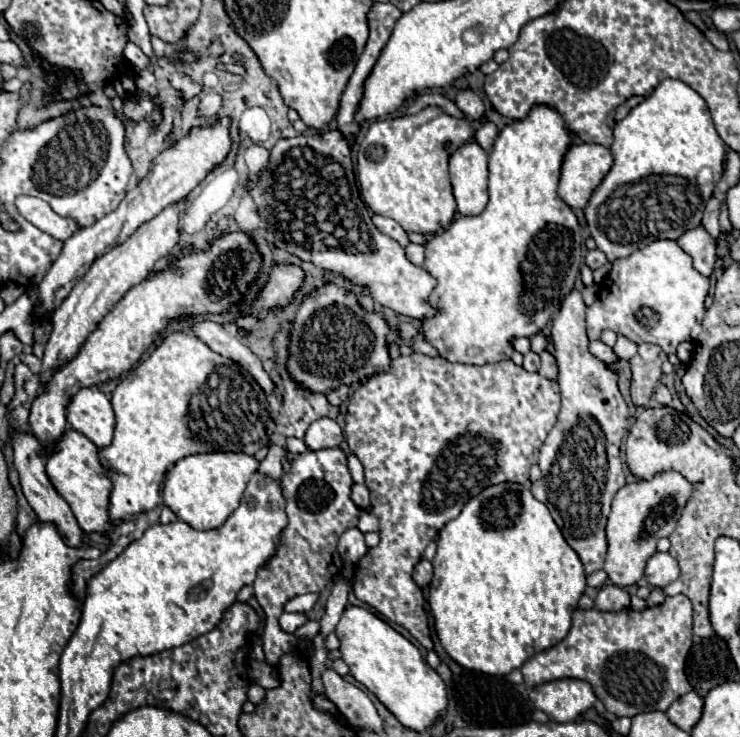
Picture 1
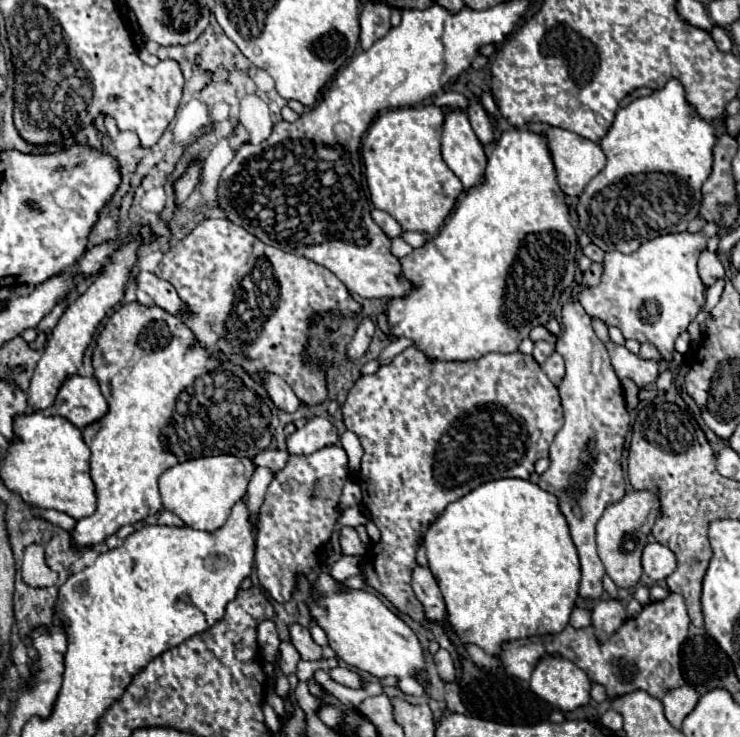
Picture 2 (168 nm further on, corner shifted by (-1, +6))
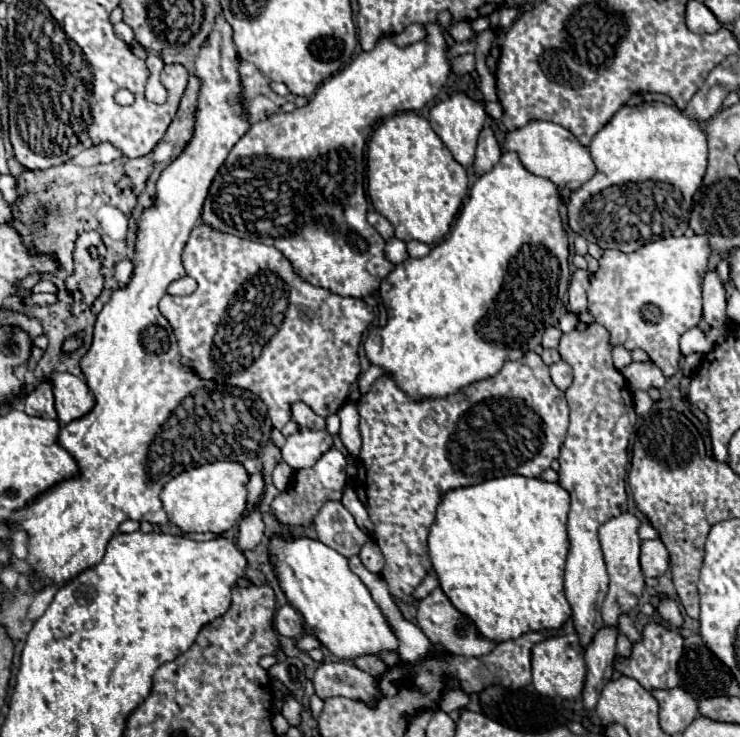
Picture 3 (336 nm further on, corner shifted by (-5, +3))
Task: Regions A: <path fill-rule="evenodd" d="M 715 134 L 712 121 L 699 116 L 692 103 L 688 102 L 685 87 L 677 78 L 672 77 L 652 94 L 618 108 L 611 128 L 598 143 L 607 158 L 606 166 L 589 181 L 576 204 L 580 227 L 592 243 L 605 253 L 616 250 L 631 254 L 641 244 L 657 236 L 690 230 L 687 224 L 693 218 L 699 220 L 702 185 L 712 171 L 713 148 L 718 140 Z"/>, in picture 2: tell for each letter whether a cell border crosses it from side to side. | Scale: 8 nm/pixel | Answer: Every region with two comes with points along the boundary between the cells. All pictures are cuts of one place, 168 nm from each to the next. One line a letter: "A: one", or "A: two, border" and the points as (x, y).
A: one

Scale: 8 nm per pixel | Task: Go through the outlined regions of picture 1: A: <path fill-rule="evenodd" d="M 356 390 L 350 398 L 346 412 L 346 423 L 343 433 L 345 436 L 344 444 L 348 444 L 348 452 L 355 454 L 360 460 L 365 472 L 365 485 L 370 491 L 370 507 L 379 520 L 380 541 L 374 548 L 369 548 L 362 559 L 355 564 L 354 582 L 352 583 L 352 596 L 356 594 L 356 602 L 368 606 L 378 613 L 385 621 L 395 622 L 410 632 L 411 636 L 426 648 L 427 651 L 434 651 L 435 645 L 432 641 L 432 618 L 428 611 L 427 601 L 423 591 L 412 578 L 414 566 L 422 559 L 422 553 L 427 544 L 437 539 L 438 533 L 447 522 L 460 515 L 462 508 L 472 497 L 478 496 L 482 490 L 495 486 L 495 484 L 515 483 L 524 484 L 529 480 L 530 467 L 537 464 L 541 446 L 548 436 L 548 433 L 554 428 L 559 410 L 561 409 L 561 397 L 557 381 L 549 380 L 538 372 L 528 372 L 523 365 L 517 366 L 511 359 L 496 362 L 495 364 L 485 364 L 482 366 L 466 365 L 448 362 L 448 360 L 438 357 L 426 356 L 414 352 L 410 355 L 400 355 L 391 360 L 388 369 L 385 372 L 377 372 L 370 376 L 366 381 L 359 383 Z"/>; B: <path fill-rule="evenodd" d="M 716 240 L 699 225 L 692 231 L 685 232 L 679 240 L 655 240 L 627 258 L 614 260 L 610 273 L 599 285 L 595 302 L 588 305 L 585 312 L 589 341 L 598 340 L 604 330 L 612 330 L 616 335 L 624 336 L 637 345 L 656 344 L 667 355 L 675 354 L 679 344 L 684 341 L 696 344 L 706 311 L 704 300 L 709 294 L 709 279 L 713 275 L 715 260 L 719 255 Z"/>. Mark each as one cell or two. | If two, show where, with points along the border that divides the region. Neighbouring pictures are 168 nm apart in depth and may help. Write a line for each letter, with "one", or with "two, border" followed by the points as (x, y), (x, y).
A: one
B: two, border (675, 240), (691, 258), (693, 267), (709, 278)

